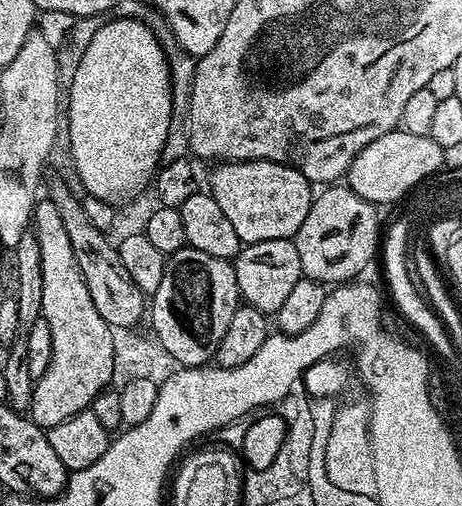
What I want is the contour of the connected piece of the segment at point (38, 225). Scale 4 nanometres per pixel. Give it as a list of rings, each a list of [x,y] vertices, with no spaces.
[[[50,201],[36,202],[33,234],[41,249],[41,315],[47,320],[49,333],[53,337],[53,357],[49,357],[49,369],[45,369],[43,376],[35,380],[29,418],[38,427],[46,429],[61,425],[61,421],[69,421],[69,417],[88,410],[94,399],[112,386],[114,337],[111,326],[101,321],[101,313],[97,313],[93,306],[89,289],[85,289],[85,277],[81,277],[77,257],[73,257],[73,244],[65,233],[65,225],[61,222],[61,213],[57,213],[57,205]]]

